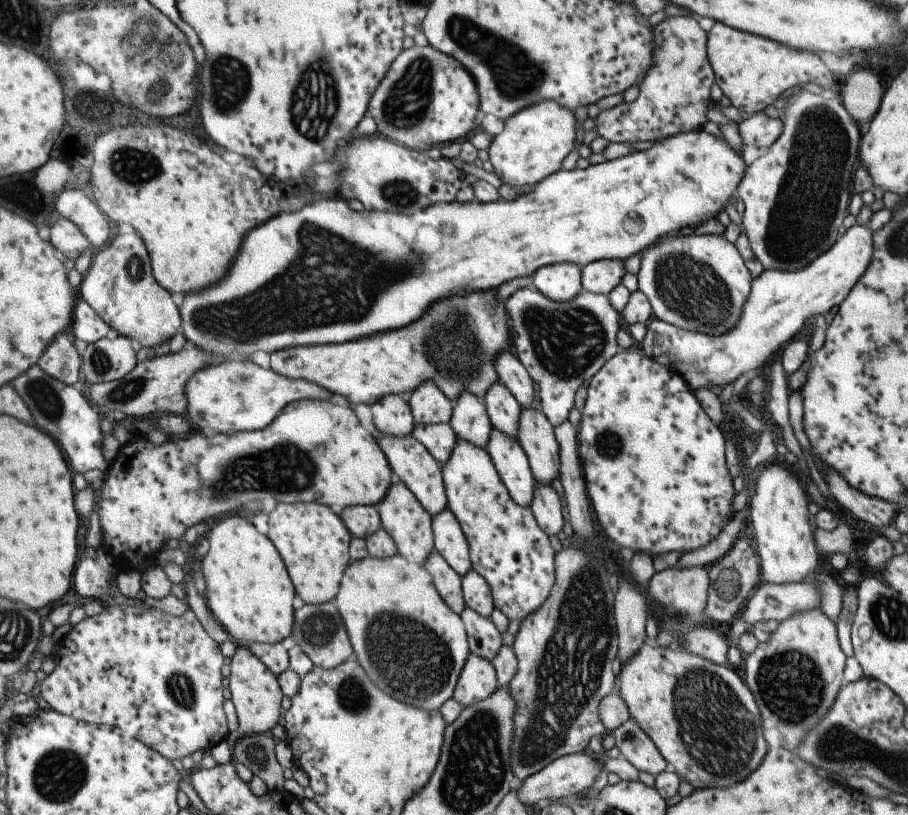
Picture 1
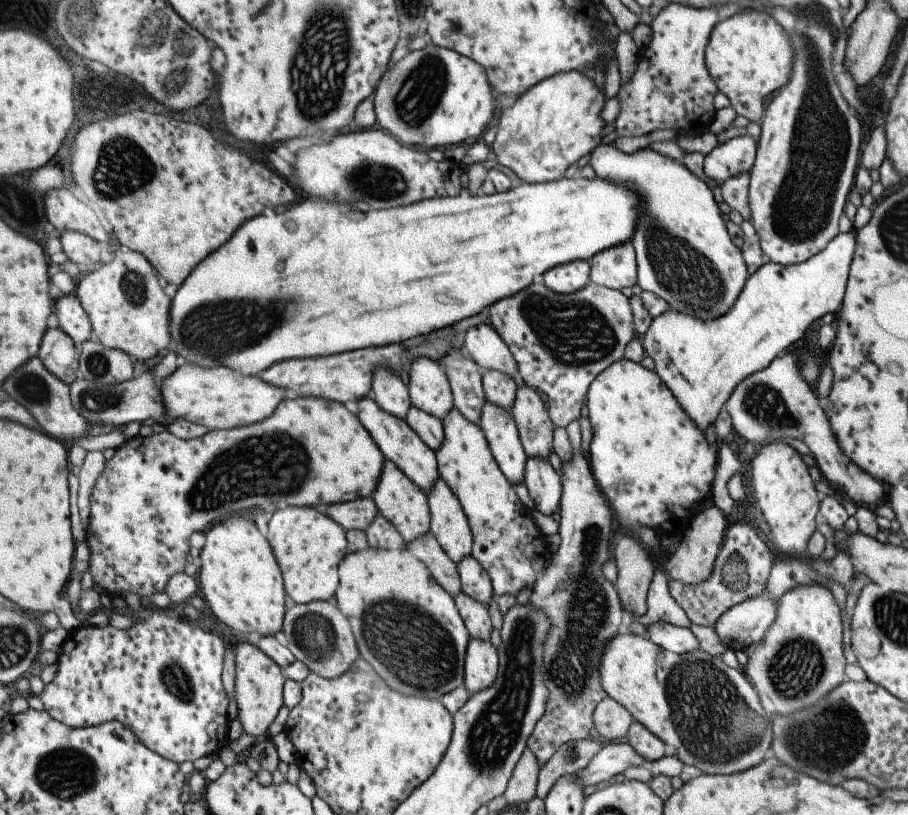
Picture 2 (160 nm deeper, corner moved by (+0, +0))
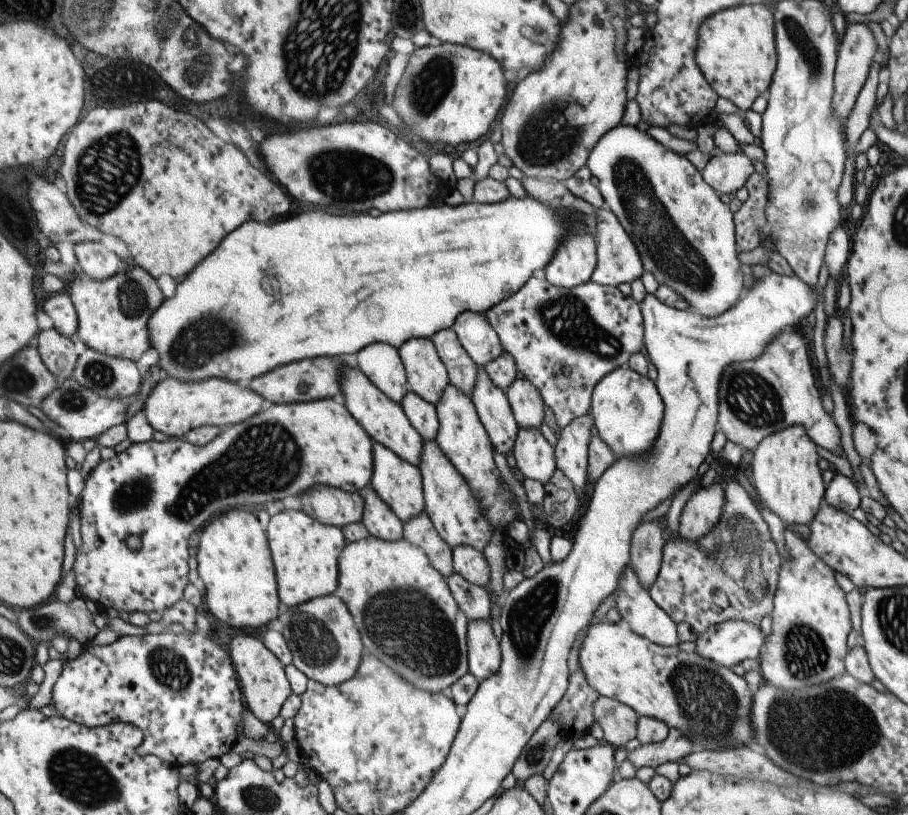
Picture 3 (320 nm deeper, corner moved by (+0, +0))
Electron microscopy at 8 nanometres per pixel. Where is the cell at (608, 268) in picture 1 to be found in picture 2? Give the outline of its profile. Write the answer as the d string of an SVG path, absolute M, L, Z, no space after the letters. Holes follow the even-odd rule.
M629 241L597 252L589 259L589 263L589 282L593 284L618 291L636 284L636 260Z

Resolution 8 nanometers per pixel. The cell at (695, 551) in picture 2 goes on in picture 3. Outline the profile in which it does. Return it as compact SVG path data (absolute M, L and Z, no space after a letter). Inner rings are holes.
M714 481L707 486L700 485L697 490L693 491L681 509L678 518L678 533L684 538L695 542L701 535L709 532L714 524L719 520L722 504L723 491L719 481Z

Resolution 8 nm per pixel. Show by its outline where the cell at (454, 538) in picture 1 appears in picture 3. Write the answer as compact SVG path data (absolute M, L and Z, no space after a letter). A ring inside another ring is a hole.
M423 440L423 449L418 462L420 477L423 479L424 512L436 527L437 534L450 546L469 545L482 551L491 540L492 524L484 515L484 510L474 497L468 482L452 465L446 454L440 449L436 440Z

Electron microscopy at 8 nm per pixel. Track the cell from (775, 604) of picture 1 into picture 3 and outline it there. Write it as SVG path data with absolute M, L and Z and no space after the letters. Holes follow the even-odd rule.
M725 621L698 635L694 640L694 652L716 665L729 668L745 659L757 659L762 642L759 626Z

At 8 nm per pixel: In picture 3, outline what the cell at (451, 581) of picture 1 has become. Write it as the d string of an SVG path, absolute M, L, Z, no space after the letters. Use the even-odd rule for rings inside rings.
M424 512L403 523L402 537L415 546L421 547L431 566L446 578L452 570L452 550L437 534L428 514Z

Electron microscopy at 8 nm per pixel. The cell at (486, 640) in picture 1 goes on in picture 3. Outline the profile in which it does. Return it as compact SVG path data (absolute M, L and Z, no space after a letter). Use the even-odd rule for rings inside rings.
M455 571L450 573L445 580L453 601L465 614L467 620L490 620L490 598L485 587L467 582Z

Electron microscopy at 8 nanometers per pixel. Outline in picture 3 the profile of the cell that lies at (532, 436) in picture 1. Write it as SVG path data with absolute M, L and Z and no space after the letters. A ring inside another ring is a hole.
M514 378L503 391L517 426L521 429L539 429L544 420L545 404L535 386L525 378Z

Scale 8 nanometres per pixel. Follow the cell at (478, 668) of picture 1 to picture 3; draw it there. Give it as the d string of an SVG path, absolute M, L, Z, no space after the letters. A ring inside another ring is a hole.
M469 619L466 624L466 667L479 682L500 665L498 641L489 624L485 619Z

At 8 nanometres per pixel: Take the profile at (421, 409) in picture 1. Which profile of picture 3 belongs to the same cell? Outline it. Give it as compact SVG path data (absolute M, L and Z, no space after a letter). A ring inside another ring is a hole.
M408 338L398 346L410 390L434 405L447 388L448 373L431 338Z

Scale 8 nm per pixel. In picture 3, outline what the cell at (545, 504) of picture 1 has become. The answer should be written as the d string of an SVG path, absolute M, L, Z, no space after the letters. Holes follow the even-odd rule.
M518 427L512 454L523 476L539 480L543 486L557 467L554 461L554 448L545 441L538 428Z

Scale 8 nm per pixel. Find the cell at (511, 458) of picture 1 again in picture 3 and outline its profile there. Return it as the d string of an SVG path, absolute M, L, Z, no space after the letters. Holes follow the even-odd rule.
M476 365L476 381L470 399L492 448L504 455L511 452L518 426L504 391L487 377L484 365Z

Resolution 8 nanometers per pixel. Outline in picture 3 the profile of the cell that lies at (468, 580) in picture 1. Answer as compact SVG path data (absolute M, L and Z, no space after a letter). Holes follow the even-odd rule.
M457 545L452 548L452 570L460 574L467 582L485 587L488 584L490 569L481 551L469 545Z

